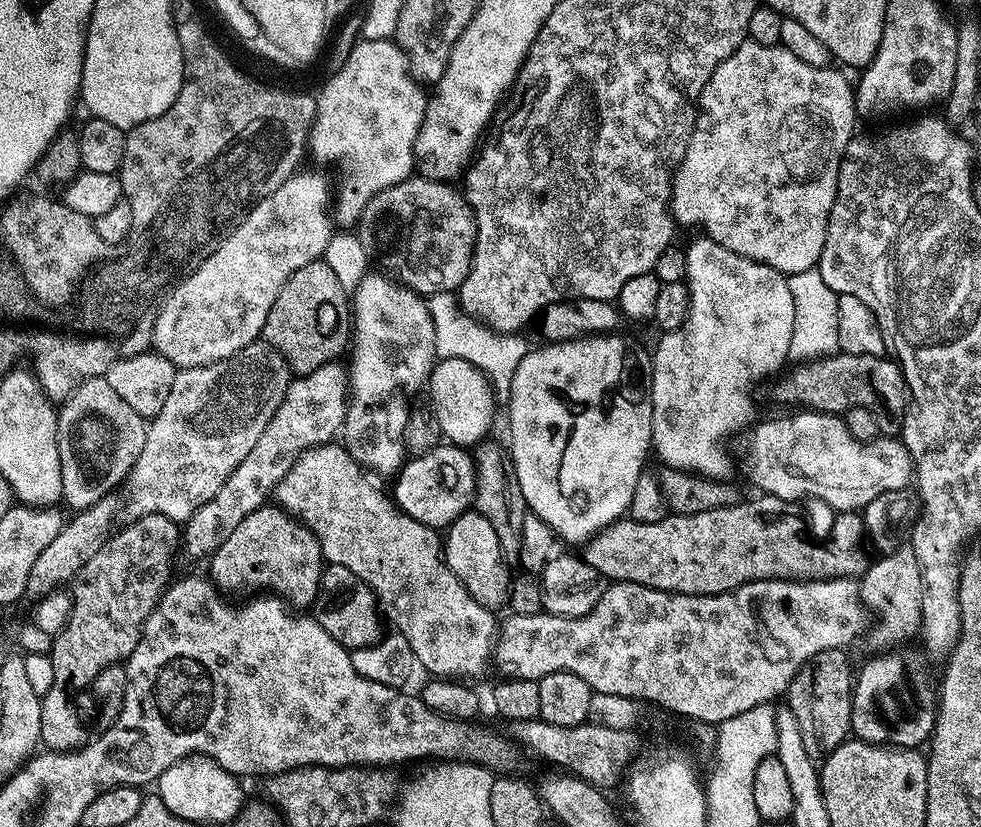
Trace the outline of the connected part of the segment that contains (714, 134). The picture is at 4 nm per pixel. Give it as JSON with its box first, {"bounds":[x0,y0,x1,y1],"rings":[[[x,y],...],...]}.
{"bounds":[672,39,857,278],"rings":[[[747,39],[743,44],[718,66],[700,95],[696,113],[696,129],[690,138],[690,146],[686,150],[686,158],[682,158],[679,168],[673,177],[672,209],[677,225],[701,224],[703,231],[714,242],[726,246],[726,250],[734,250],[734,254],[742,254],[742,258],[750,258],[754,262],[762,262],[774,270],[783,272],[789,278],[800,276],[817,267],[820,263],[822,246],[826,246],[826,226],[830,222],[830,210],[834,206],[840,164],[846,158],[848,144],[854,139],[857,131],[856,94],[853,85],[839,72],[836,66],[819,68],[802,62],[790,50],[777,46],[762,46],[758,42]]]}

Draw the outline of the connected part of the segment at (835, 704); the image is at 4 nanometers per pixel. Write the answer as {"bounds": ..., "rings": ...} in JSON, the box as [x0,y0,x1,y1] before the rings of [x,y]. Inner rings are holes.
{"bounds":[786,648,854,762],"rings":[[[843,648],[822,650],[822,654],[810,658],[802,670],[798,670],[786,693],[792,720],[800,735],[800,744],[804,747],[805,754],[813,756],[816,762],[823,761],[839,744],[849,739],[852,731],[854,664],[852,668],[848,654]]]}

